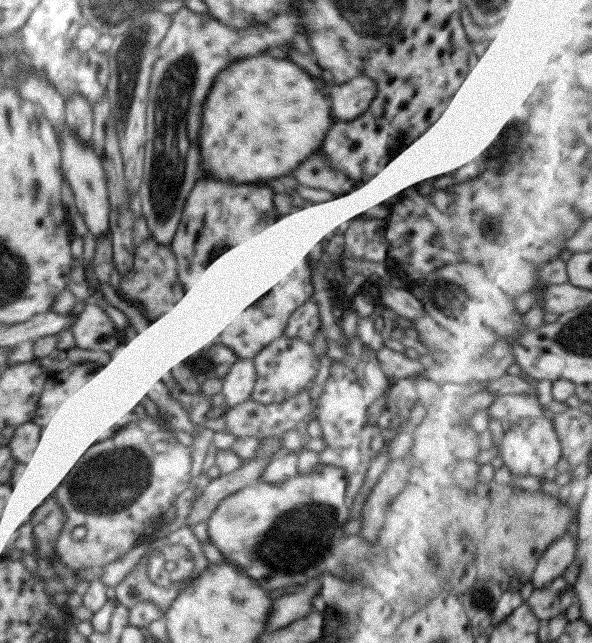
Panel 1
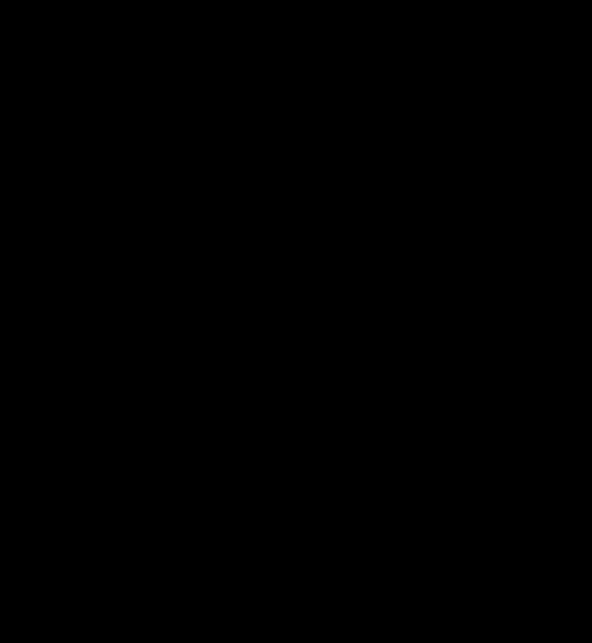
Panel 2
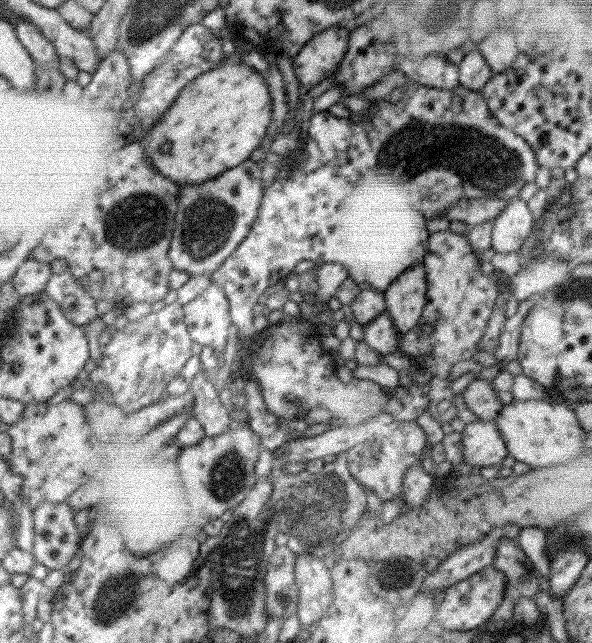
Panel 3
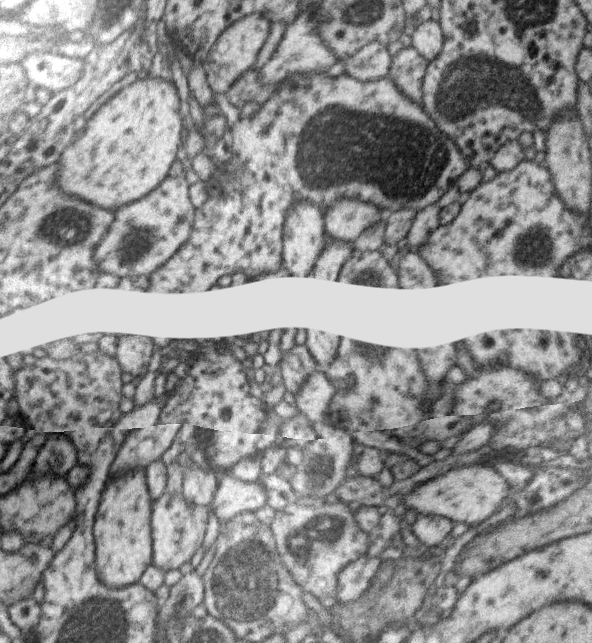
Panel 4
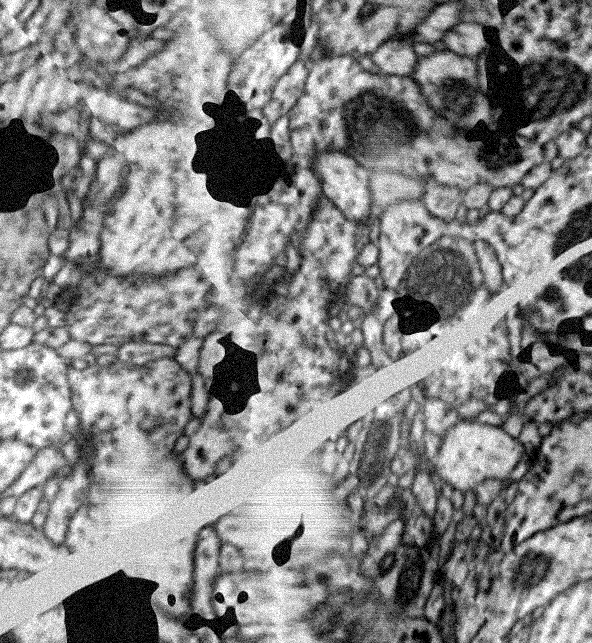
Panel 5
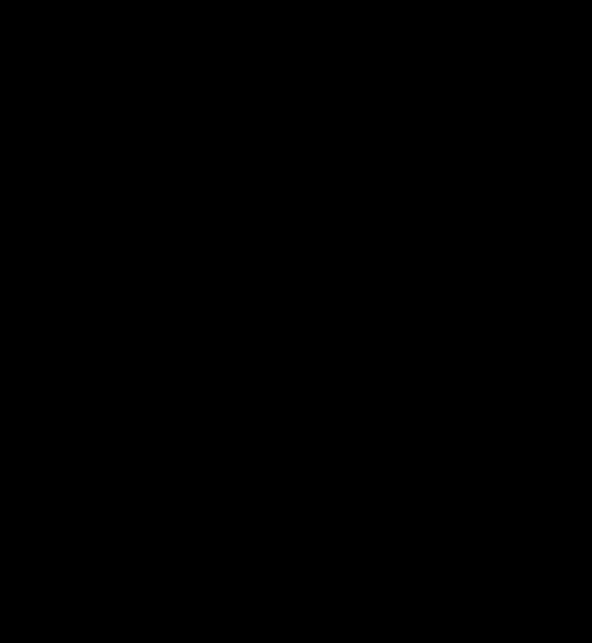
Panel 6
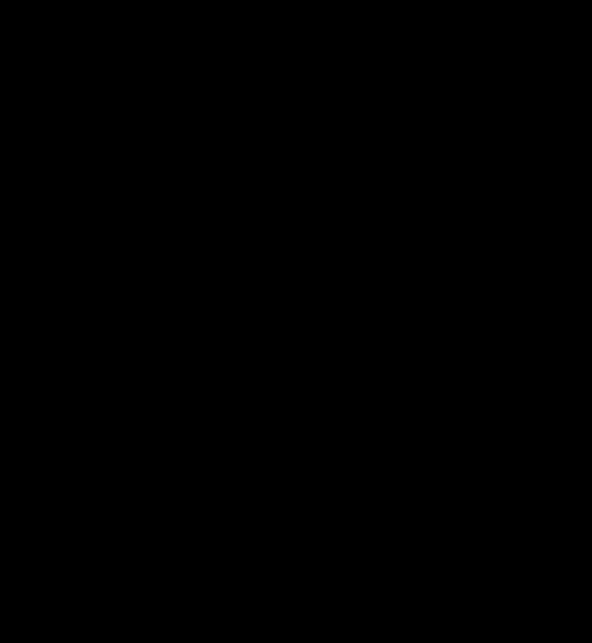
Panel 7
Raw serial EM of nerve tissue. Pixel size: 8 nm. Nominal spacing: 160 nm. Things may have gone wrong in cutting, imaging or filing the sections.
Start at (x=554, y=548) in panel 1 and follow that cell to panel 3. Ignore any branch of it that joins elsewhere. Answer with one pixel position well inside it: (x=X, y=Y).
(x=465, y=561)

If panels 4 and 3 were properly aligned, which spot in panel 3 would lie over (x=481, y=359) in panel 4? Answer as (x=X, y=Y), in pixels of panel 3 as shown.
(x=572, y=280)

